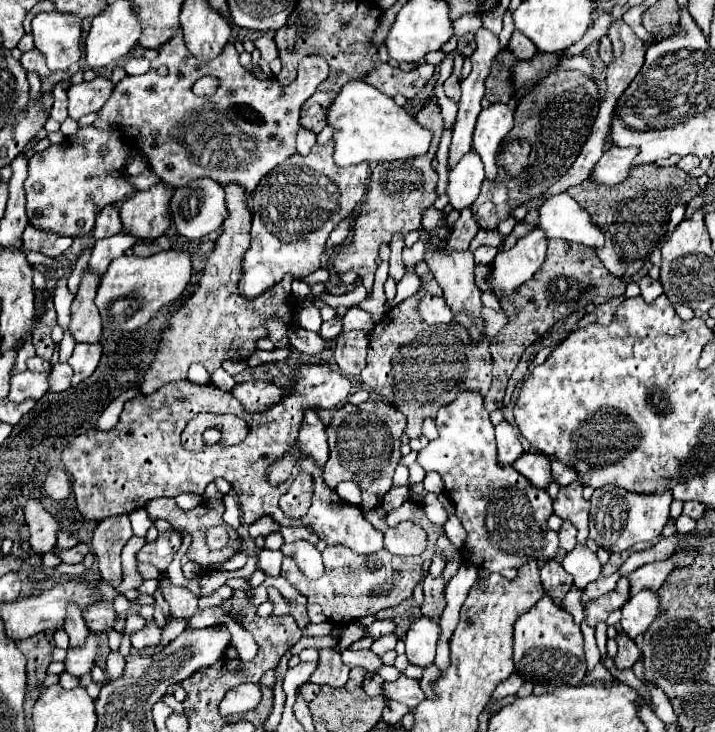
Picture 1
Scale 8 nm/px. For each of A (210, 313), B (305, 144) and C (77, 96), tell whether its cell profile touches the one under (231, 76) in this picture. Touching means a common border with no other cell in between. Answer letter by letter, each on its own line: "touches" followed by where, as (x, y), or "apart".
A: touches (239, 186)
B: touches (295, 139)
C: touches (109, 98)

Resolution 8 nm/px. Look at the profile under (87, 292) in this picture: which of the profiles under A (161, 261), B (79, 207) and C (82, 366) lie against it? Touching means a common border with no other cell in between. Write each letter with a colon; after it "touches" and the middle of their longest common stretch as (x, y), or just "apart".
A: touches (95, 303)
B: apart
C: touches (88, 342)

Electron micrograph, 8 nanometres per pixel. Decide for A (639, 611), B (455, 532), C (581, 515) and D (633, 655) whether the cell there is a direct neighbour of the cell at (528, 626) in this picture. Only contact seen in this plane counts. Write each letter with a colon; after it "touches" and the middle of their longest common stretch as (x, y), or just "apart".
A: apart
B: apart
C: apart
D: apart

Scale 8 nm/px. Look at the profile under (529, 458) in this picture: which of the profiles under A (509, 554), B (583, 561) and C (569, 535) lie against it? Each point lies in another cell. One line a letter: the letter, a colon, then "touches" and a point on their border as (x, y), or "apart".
A: touches (526, 478)
B: apart
C: apart

